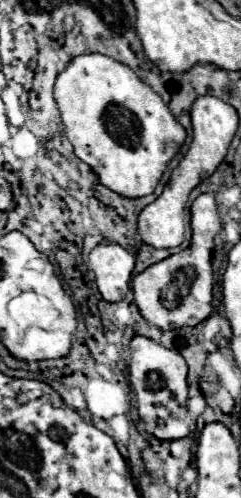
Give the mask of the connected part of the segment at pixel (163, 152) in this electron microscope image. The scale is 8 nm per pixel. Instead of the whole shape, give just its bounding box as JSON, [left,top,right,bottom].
[55,54,187,198]

